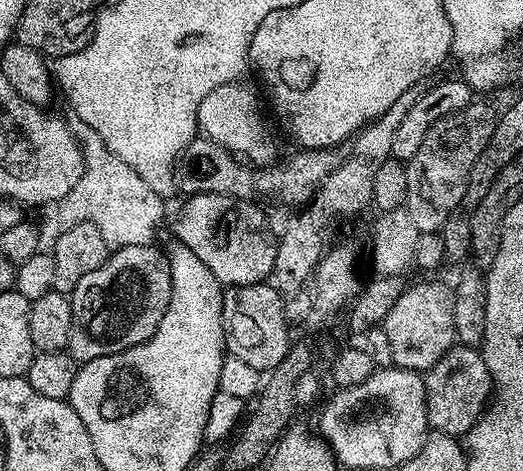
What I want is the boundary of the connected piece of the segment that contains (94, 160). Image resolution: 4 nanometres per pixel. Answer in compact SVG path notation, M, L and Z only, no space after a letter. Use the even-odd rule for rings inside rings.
M71 113L66 116L66 120L67 128L71 130L73 137L83 148L83 172L77 185L73 185L73 189L69 189L69 193L65 193L65 197L59 203L54 204L53 211L59 218L58 226L62 229L73 229L73 225L82 223L97 225L101 237L105 237L108 248L111 249L129 245L154 244L155 234L159 231L159 222L163 219L164 196L153 193L153 189L149 189L149 185L145 185L145 181L141 181L141 177L137 177L137 173L133 173L133 169L129 169L129 165L125 165L121 157L111 152L105 145L105 141L101 141L101 137L97 137L94 129L85 125L85 121L81 121L81 117Z

